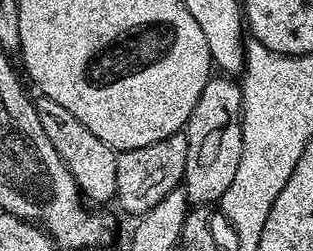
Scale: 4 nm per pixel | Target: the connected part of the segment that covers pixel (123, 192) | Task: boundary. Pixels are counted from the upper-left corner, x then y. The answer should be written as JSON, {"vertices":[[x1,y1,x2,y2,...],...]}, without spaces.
{"vertices":[[184,131,171,134,159,142,151,142,151,146,139,146,135,150,117,152,117,183,116,203,121,203,125,212,130,212,133,218,144,215,153,206,164,204,164,198,185,179,187,166,187,138]]}

